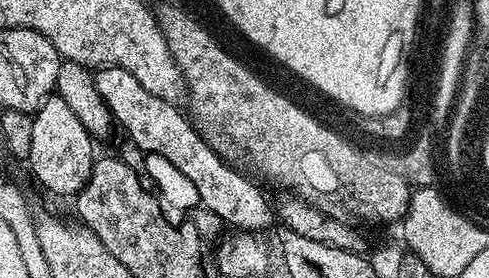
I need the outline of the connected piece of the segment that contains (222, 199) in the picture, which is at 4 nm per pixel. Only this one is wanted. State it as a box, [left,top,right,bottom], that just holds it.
[94,68,277,234]

